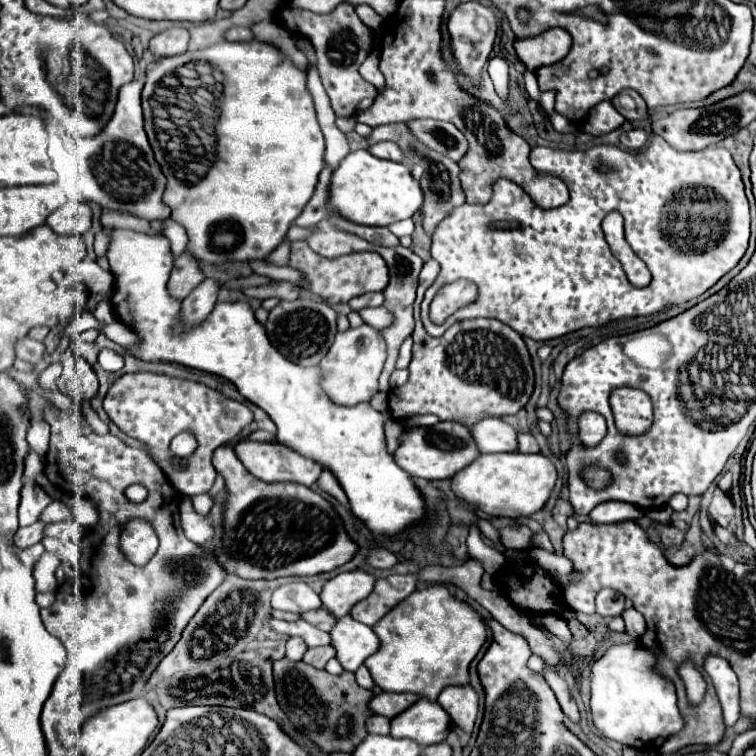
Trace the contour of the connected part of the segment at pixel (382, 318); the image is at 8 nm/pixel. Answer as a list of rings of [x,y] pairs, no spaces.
[[[366,307],[366,309],[360,311],[360,317],[364,319],[364,323],[368,323],[376,329],[386,329],[394,321],[392,313],[388,313],[386,307]]]

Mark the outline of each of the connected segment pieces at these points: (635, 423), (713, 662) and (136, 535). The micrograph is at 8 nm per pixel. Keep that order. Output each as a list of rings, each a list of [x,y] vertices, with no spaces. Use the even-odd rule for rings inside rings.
[[[618,387],[610,395],[610,407],[616,419],[616,427],[628,435],[646,433],[652,425],[652,401],[634,387]]]
[[[706,657],[706,673],[712,677],[714,687],[718,691],[718,699],[724,711],[726,727],[732,727],[740,717],[740,697],[738,697],[738,679],[728,661],[718,657]]]
[[[130,519],[128,523],[122,525],[120,551],[134,565],[146,565],[146,561],[156,553],[156,547],[158,547],[158,537],[148,521]]]

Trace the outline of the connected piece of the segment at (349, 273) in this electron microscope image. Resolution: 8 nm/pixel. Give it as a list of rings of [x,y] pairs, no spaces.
[[[294,241],[294,243],[290,243],[290,257],[292,257],[290,267],[298,269],[308,281],[306,291],[322,297],[330,305],[348,303],[352,297],[358,297],[364,293],[384,291],[384,287],[388,285],[388,279],[390,279],[384,259],[378,253],[370,253],[370,251],[350,253],[350,255],[342,255],[336,259],[324,259],[324,257],[316,255],[308,247],[306,241]]]

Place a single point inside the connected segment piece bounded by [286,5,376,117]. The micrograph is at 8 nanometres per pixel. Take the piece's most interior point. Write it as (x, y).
(342, 42)

